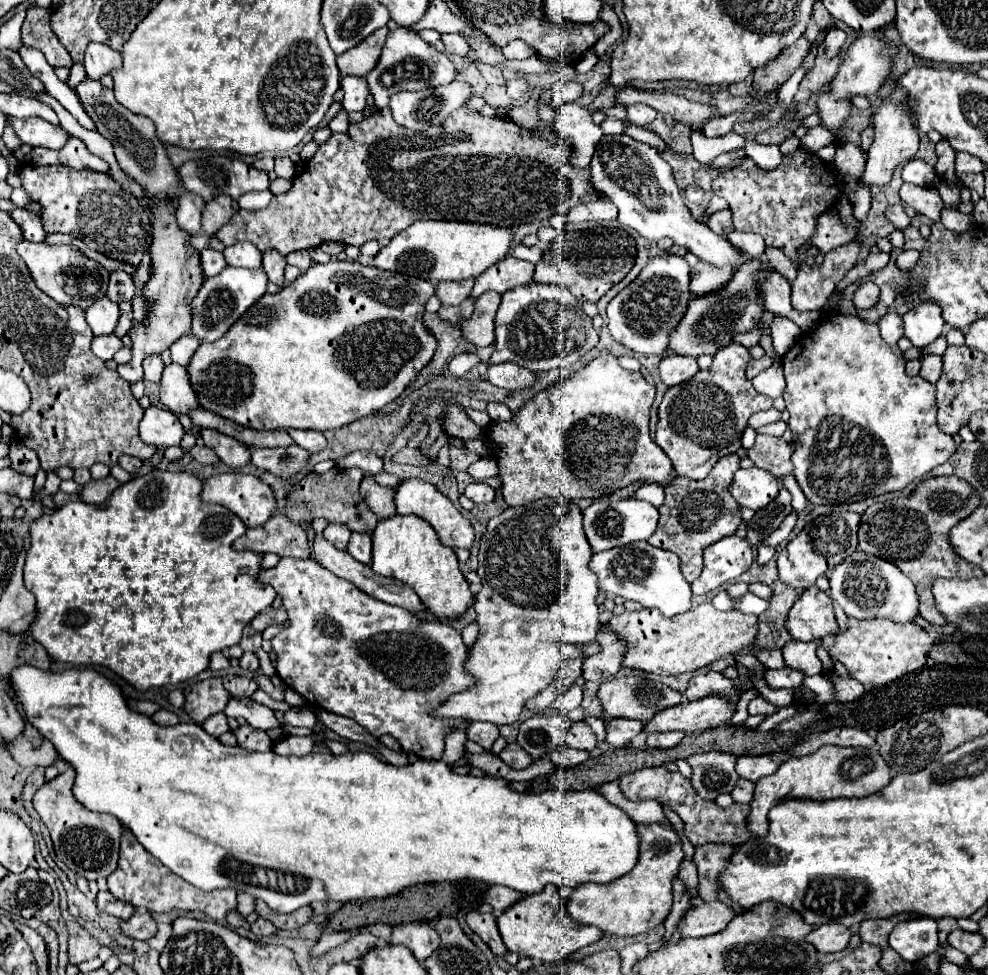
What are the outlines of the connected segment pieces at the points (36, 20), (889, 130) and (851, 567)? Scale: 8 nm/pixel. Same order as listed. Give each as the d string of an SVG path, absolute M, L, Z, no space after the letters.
M32 6L26 14L22 24L22 42L24 46L40 50L52 66L66 66L70 68L74 62L64 50L64 46L56 40L54 32L50 32L50 10Z
M894 84L892 86L892 94L884 100L884 104L878 108L876 116L874 116L874 130L876 130L876 138L868 150L866 156L866 168L864 174L860 178L860 182L866 188L886 188L892 180L892 174L898 166L906 164L908 160L914 158L914 154L918 152L918 132L912 126L910 120L910 112L904 110L900 106L900 102L906 102L906 92Z
M856 550L832 570L830 592L832 600L838 602L842 610L856 620L888 618L898 624L908 624L920 616L920 602L914 592L914 584L898 568L894 568L894 564L888 564L876 556L868 556L860 550Z

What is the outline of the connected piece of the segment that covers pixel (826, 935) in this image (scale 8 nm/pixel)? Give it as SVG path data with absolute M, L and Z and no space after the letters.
M824 924L820 928L814 928L806 936L806 942L824 954L844 950L848 946L848 940L850 940L850 930L840 924Z

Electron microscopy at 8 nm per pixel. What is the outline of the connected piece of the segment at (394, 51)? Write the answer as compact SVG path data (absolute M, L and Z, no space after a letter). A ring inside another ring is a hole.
M396 28L388 34L388 42L384 44L384 52L382 52L376 68L366 76L366 80L368 80L368 86L370 86L370 94L376 100L376 106L386 108L390 94L394 94L394 86L396 86L396 90L424 90L424 88L450 84L456 76L458 76L458 70L448 60L448 56L444 52L438 52L432 44L424 42L416 32ZM394 66L402 66L402 70L406 72L406 78L394 82L392 76L390 76Z

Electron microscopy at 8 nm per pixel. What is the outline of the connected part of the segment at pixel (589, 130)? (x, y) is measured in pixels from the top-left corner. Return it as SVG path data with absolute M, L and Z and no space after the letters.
M576 102L564 104L556 110L556 130L564 132L572 144L570 162L574 170L584 170L590 166L596 144L602 138L602 128L592 122L592 112Z

